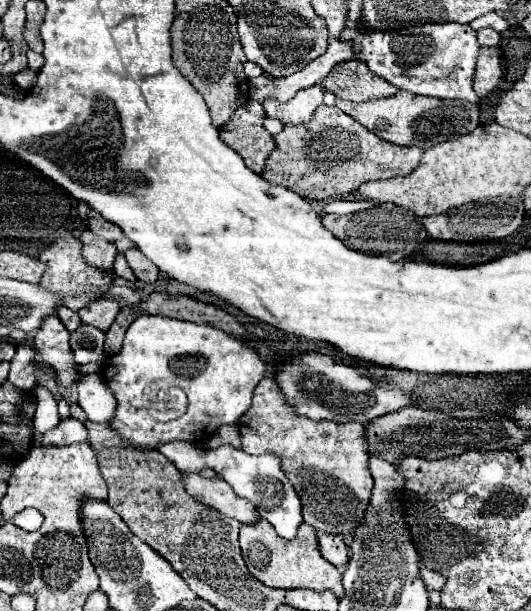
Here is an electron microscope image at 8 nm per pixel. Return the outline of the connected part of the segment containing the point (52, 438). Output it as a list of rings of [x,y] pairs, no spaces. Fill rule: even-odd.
[[[74,416],[60,420],[60,424],[48,432],[42,434],[42,444],[44,446],[68,446],[74,442],[86,442],[88,438],[88,428],[84,422],[76,420]]]

